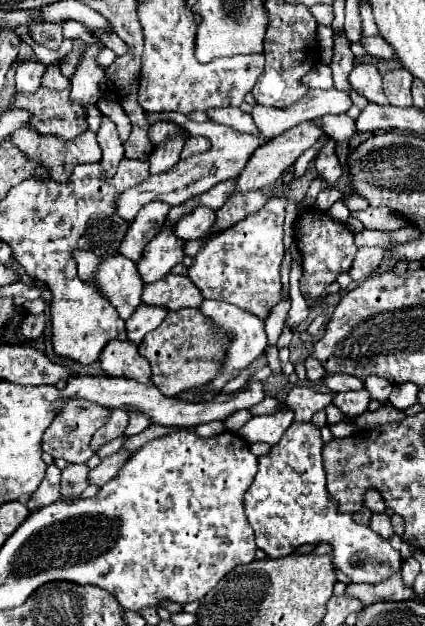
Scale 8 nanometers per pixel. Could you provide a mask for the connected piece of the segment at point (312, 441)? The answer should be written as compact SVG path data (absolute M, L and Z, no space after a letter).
M292 422L288 430L284 432L282 440L272 446L272 450L266 456L258 457L258 472L254 476L252 486L246 490L244 496L244 510L248 516L248 522L254 528L256 534L256 546L268 554L268 558L284 558L294 554L298 546L310 544L310 542L328 542L332 544L332 558L334 566L348 574L352 582L366 582L366 584L378 584L390 578L394 572L402 566L402 556L396 552L390 542L384 542L376 532L372 532L368 526L360 526L352 520L350 514L340 514L336 504L330 500L326 492L326 472L322 468L322 436L320 430L312 422Z

